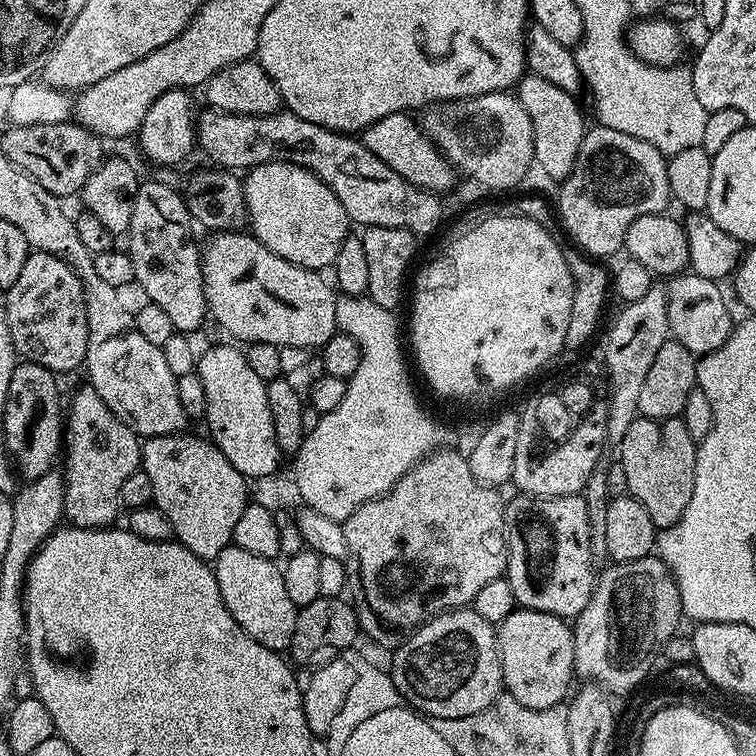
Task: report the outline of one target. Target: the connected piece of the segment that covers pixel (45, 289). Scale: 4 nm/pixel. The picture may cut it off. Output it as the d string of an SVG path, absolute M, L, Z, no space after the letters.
M29 251L18 282L6 289L5 296L8 297L3 297L2 303L6 306L6 322L20 360L38 362L38 366L57 374L83 365L88 341L86 298L78 274L66 262L45 252Z

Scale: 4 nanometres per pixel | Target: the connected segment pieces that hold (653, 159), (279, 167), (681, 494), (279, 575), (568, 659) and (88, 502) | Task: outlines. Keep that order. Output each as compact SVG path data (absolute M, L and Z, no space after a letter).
M599 126L585 131L574 170L559 188L559 223L592 258L607 258L621 251L630 222L663 213L672 200L666 157L642 138Z
M275 160L269 164L260 164L257 168L247 169L242 183L251 235L261 240L274 254L286 258L286 262L294 262L298 266L313 270L327 269L334 262L334 258L338 258L342 242L350 235L350 221L346 210L342 210L342 202L338 202L334 190L330 190L330 186L322 182L322 178L297 164Z
M637 418L629 429L625 438L618 444L620 456L618 462L626 474L627 495L632 496L650 514L652 523L657 529L663 530L674 526L682 518L686 506L690 506L690 498L694 494L694 466L696 465L697 441L690 438L683 419L649 420Z
M229 546L216 556L214 571L222 602L226 610L230 610L234 622L238 622L238 626L242 626L250 638L271 652L283 653L291 649L298 609L294 602L290 602L281 565L276 560L258 558L258 554L249 554L246 550Z
M517 607L499 624L495 634L507 695L534 710L563 705L574 681L574 638L569 621L562 616Z
M83 386L72 396L72 405L67 405L66 408L66 427L62 437L62 464L65 464L68 469L63 469L62 475L65 484L65 502L64 514L69 525L77 528L106 528L117 523L116 515L122 512L120 495L122 494L122 486L126 483L126 478L130 478L130 474L138 471L142 464L142 440L137 436L128 425L124 424L111 410L106 406L106 402L102 402L102 398L98 398L98 394L91 386Z

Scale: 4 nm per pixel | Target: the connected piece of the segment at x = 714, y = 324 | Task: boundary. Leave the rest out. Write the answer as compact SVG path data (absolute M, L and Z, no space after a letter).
M681 274L667 281L668 331L671 339L686 346L686 350L690 350L697 357L718 350L718 346L722 346L732 333L734 319L728 313L728 304L724 301L720 288L717 281L695 274Z

